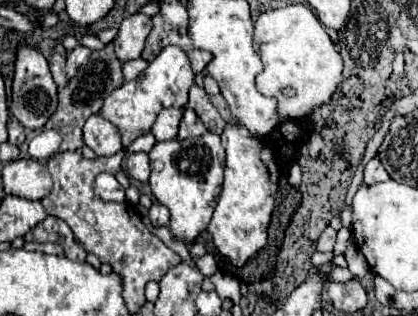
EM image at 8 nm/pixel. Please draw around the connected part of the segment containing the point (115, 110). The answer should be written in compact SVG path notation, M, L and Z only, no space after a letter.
M167 46L159 52L159 56L131 82L123 82L123 86L115 88L105 100L103 110L99 110L99 116L109 120L113 126L117 126L123 146L129 146L135 138L147 134L163 108L183 108L187 104L189 88L193 86L193 70L189 64L187 54L179 46Z

